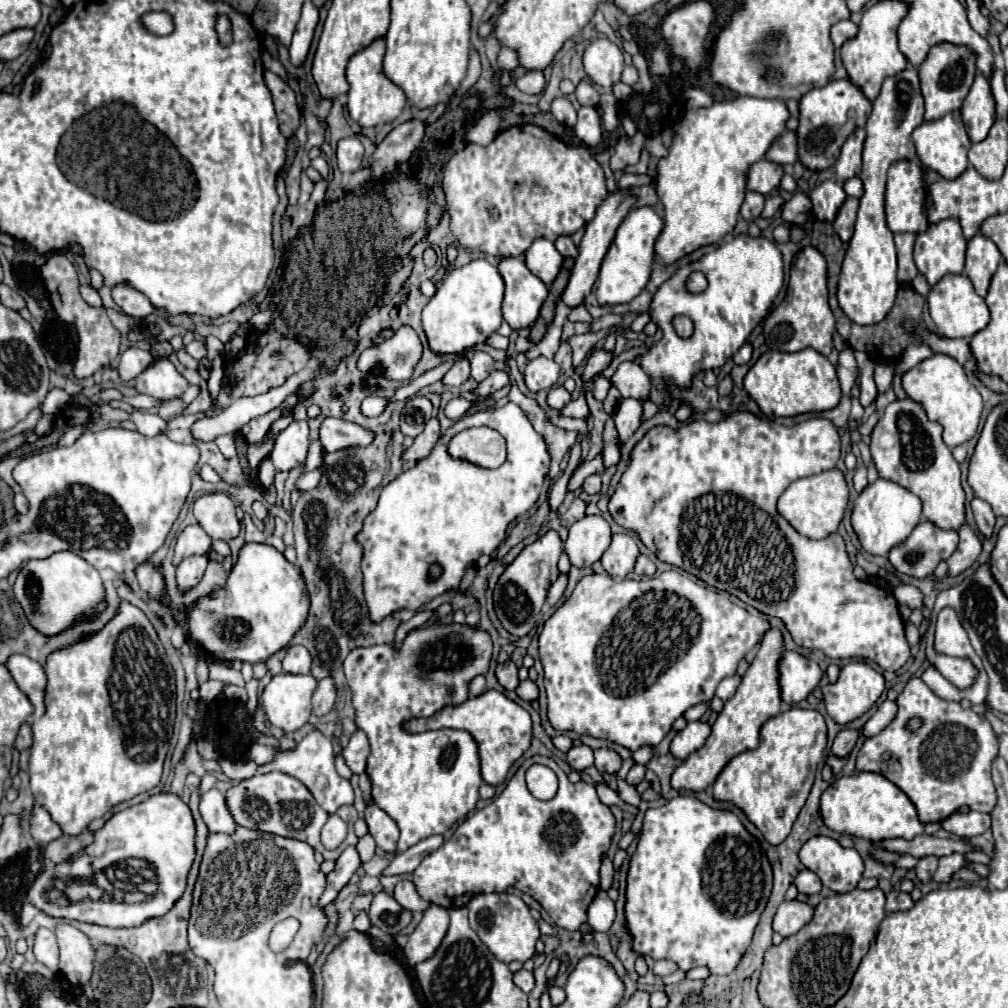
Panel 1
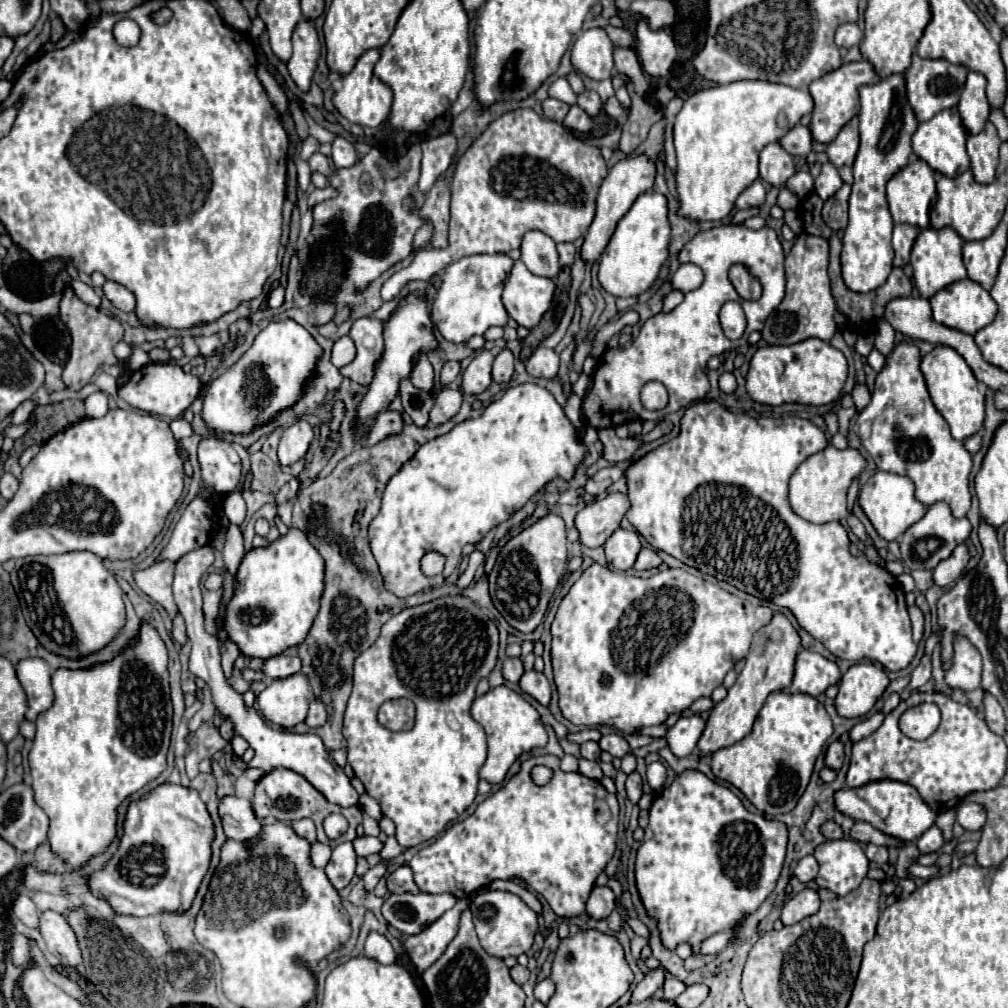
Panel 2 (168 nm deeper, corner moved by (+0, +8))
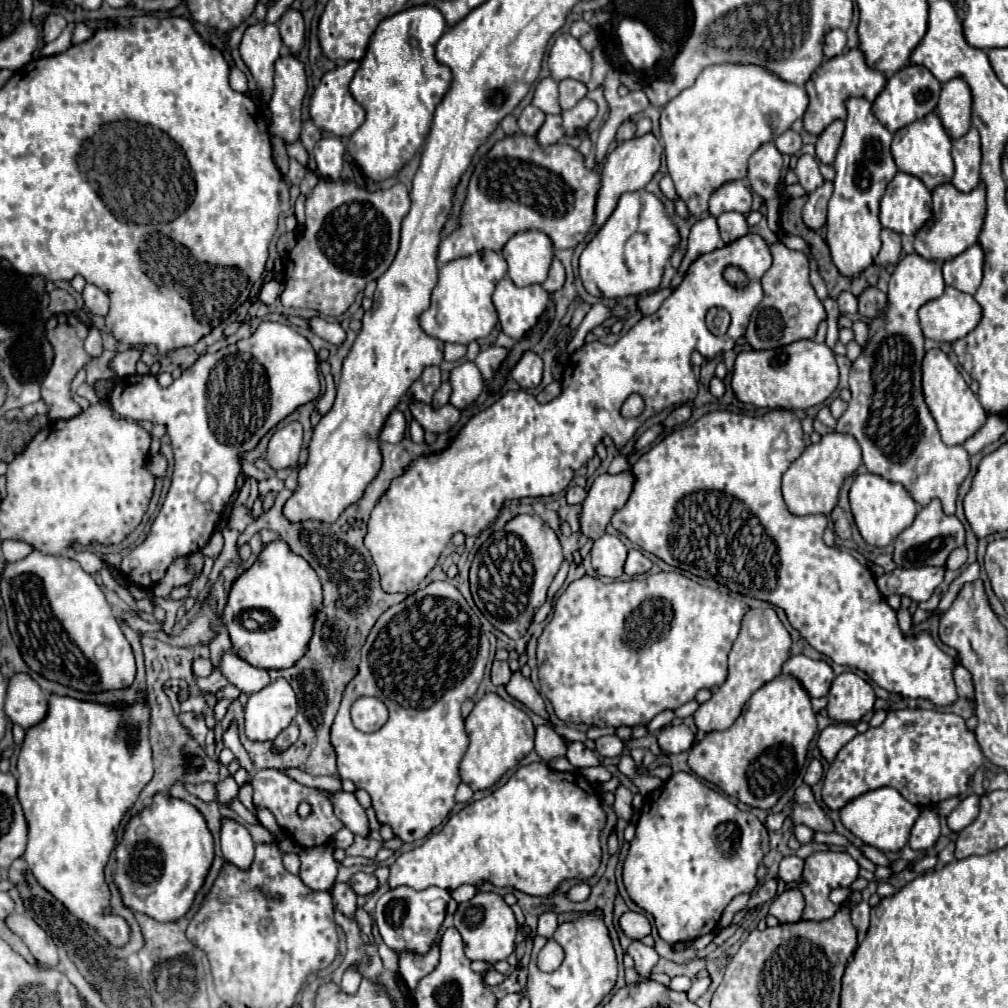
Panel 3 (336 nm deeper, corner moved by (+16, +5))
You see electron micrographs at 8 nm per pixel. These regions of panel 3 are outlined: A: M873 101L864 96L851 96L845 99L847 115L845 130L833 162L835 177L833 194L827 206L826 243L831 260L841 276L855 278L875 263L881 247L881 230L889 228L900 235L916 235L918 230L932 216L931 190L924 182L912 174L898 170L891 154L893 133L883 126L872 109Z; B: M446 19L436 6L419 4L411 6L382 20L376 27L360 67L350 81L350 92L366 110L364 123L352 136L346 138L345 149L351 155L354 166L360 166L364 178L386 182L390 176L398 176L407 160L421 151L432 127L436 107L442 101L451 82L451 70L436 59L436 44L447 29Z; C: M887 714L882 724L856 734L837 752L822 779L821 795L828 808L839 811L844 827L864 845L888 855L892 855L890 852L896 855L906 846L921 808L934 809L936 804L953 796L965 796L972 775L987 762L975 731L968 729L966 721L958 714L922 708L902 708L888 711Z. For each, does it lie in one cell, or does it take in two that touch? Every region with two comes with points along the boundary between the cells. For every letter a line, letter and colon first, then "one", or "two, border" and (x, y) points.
A: two, border (898, 170), (889, 180), (878, 203), (878, 219), (882, 226)
B: one
C: two, border (920, 809), (897, 789), (882, 786), (853, 797), (838, 810)

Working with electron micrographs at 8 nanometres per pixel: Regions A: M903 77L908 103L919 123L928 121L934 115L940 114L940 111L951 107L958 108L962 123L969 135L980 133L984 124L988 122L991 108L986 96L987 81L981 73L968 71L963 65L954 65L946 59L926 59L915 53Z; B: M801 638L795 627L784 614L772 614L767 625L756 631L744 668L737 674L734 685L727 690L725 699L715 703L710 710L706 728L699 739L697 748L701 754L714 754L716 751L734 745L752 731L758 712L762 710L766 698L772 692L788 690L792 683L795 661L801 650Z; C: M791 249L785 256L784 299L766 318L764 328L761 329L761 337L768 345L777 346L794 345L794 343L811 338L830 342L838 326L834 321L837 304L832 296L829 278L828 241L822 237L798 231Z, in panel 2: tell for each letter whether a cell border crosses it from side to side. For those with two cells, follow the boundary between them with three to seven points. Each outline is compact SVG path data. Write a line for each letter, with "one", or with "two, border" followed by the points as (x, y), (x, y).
A: two, border (969, 71), (965, 76), (957, 106)
B: one
C: one

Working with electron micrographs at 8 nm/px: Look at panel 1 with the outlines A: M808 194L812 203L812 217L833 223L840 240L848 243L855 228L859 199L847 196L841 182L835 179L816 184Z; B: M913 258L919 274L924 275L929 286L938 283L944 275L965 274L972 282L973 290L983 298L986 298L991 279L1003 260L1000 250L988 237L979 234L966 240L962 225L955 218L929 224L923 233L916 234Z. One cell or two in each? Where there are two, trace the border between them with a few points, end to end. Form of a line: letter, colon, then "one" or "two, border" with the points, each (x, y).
A: two, border (847, 196), (836, 212), (832, 220), (833, 222)
B: two, border (968, 240), (964, 254), (963, 273)

